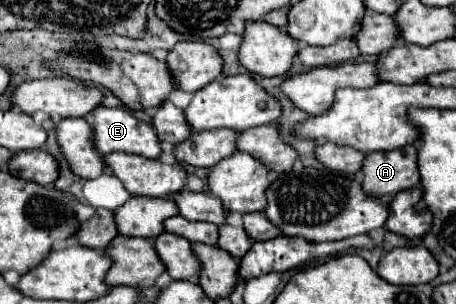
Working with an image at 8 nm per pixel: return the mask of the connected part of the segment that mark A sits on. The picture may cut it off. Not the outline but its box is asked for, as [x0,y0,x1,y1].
[362,146,420,196]

